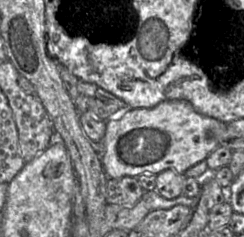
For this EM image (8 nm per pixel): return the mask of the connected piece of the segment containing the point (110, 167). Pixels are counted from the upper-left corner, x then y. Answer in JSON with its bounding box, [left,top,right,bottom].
[95,100,227,179]

